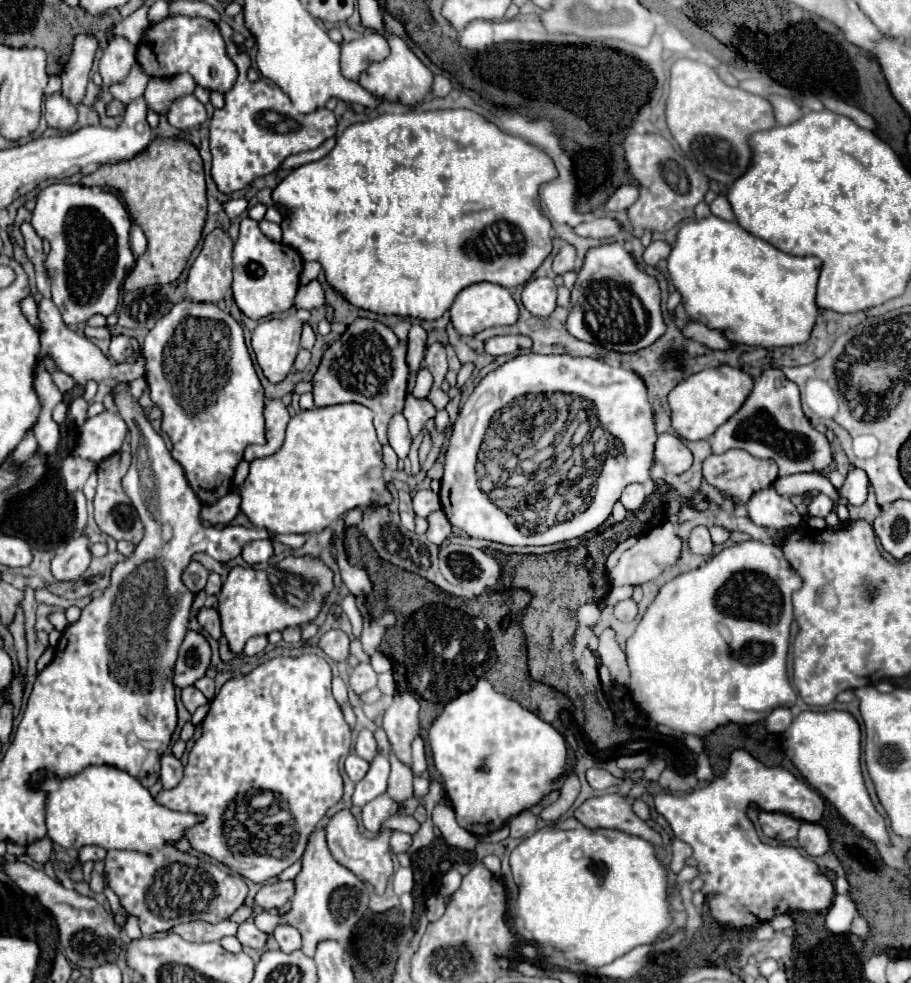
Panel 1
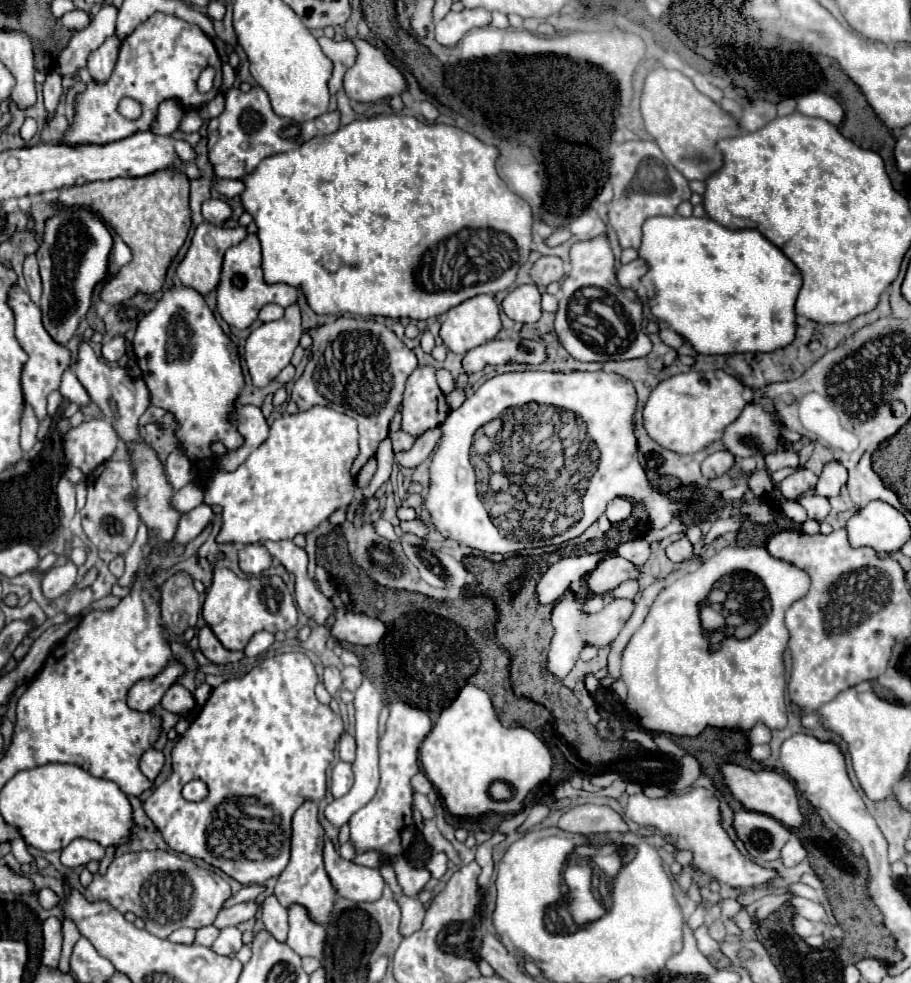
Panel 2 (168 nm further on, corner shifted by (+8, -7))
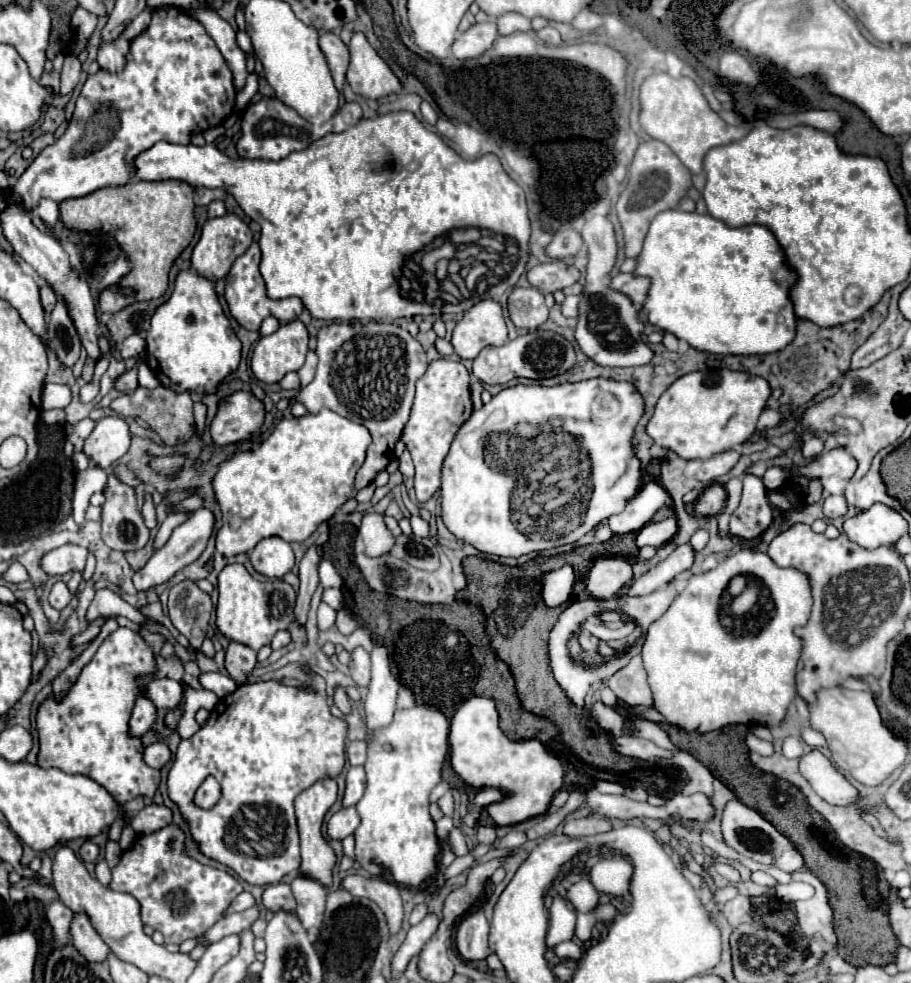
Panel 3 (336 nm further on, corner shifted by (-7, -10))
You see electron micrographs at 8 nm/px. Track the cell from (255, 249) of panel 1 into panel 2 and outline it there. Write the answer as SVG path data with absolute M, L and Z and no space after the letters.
M248 235L242 243L230 247L224 257L222 281L218 285L218 313L228 325L234 325L236 329L248 329L258 319L258 313L264 305L278 303L288 307L298 297L296 289L288 287L286 283L264 283L264 273L260 271L260 255L262 251L258 235Z

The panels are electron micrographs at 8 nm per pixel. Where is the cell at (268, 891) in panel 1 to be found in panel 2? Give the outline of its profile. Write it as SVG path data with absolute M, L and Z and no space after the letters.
M248 901L248 903L238 903L234 907L228 907L228 909L222 909L214 921L216 927L224 929L224 927L230 927L230 925L238 925L242 921L248 921L248 919L254 919L258 911L258 905L254 901Z

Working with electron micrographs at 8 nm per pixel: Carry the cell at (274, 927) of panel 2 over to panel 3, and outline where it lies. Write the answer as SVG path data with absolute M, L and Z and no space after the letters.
M285 882L267 886L265 892L263 892L263 896L261 896L261 902L271 912L275 912L275 910L293 912L295 910L295 898L291 894L291 886L285 884Z

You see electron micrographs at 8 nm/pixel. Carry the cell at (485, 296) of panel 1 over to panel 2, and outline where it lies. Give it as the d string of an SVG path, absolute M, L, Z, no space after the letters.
M476 295L452 307L442 321L444 345L464 355L466 351L494 339L502 329L500 307L492 295Z

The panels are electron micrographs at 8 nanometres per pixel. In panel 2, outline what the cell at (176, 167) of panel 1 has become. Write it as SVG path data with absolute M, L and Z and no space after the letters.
M180 169L156 171L144 177L116 177L108 181L92 181L68 187L60 193L60 203L66 207L88 207L98 213L132 249L132 261L110 279L100 299L116 305L136 293L156 293L162 289L170 261L176 257L192 227L190 213L190 179Z

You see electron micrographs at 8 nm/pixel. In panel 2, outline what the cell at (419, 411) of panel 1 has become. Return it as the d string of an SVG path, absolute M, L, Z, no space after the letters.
M398 431L398 433L390 433L390 439L392 439L392 445L394 445L394 453L400 453L400 451L410 451L416 437L406 433L406 431Z

